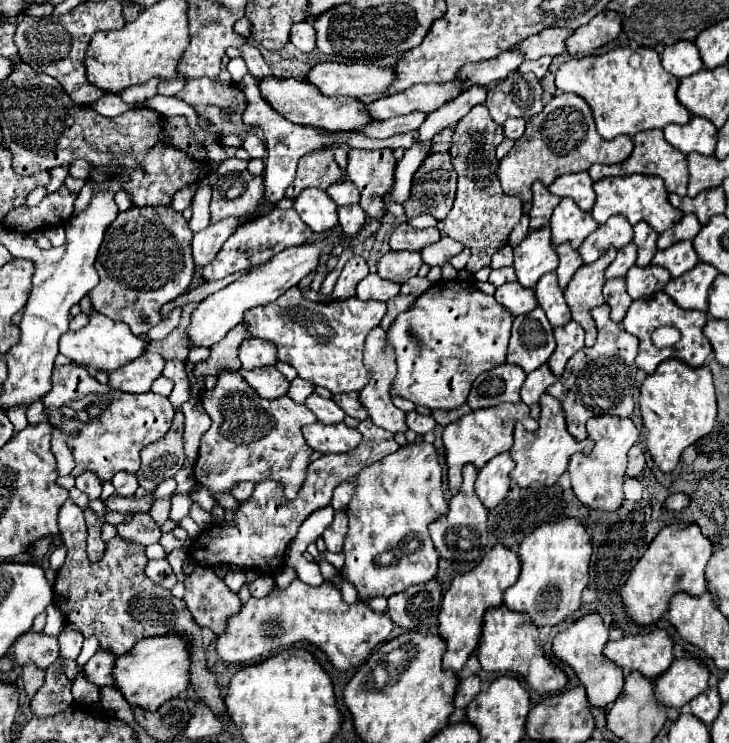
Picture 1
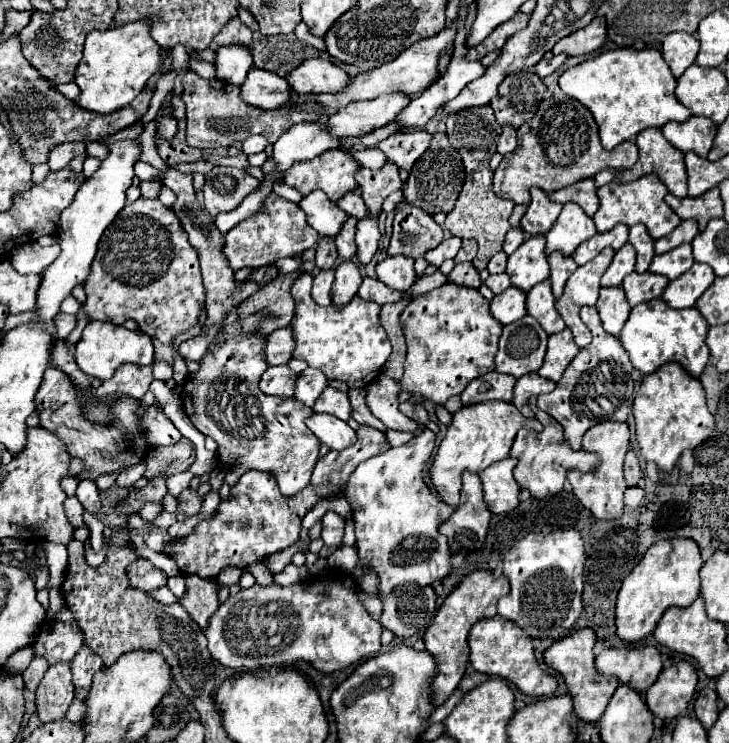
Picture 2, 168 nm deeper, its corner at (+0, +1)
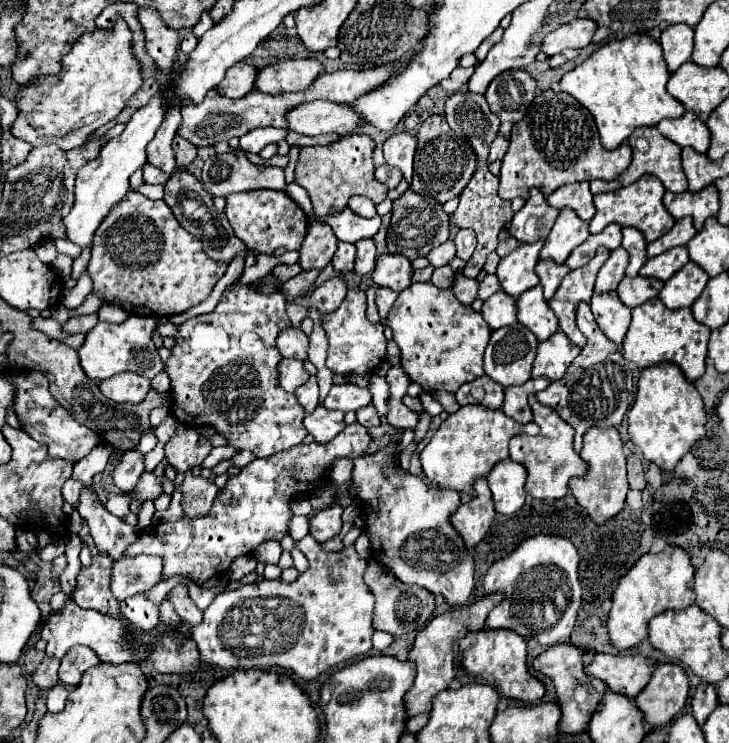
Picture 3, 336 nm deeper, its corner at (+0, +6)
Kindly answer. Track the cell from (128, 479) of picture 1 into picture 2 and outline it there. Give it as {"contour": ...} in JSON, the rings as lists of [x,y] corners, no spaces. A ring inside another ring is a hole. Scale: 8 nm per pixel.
{"contour":[[[138,463],[138,465],[132,465],[132,467],[126,467],[124,471],[120,471],[120,475],[116,477],[116,485],[120,485],[120,487],[126,487],[126,489],[130,489],[140,477],[142,477],[142,473],[144,473],[144,463]]]}

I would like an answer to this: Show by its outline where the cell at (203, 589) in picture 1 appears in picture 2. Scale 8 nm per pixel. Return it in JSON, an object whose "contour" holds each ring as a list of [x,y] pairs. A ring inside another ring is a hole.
{"contour":[[[184,575],[184,579],[186,579],[186,591],[178,603],[186,607],[190,617],[202,629],[206,629],[210,623],[210,617],[220,607],[218,585],[214,579],[204,579],[200,575]]]}

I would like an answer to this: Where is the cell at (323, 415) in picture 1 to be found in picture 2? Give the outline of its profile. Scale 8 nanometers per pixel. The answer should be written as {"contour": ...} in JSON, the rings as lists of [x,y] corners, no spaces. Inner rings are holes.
{"contour":[[[326,387],[322,391],[322,395],[316,399],[316,403],[314,403],[312,409],[316,413],[328,413],[328,415],[334,415],[334,417],[344,419],[344,421],[350,419],[350,411],[352,411],[348,395],[342,393],[342,391],[330,389],[330,387]]]}

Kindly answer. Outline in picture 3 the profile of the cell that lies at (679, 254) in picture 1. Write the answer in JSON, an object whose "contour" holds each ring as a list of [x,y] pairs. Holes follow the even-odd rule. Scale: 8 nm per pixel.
{"contour":[[[684,246],[672,248],[656,258],[650,258],[642,268],[640,268],[640,276],[648,276],[648,278],[658,278],[658,280],[668,280],[672,274],[676,274],[686,262],[688,262],[688,250]]]}

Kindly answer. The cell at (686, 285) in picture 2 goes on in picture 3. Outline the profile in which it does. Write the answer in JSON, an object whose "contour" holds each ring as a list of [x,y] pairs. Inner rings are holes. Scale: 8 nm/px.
{"contour":[[[688,262],[670,280],[664,282],[664,288],[660,292],[660,300],[670,310],[690,308],[694,304],[694,300],[702,294],[706,282],[708,282],[706,272],[698,264]]]}

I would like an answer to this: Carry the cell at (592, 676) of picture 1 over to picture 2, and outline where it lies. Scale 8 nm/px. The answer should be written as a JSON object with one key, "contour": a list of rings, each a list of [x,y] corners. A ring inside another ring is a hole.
{"contour":[[[584,627],[584,629],[574,631],[568,637],[558,639],[544,653],[546,663],[550,663],[552,669],[562,673],[562,677],[568,685],[568,691],[574,697],[574,711],[584,721],[598,721],[602,717],[602,713],[606,711],[606,703],[610,703],[610,697],[614,695],[616,687],[620,685],[620,681],[616,677],[604,677],[596,671],[594,651],[592,651],[594,643],[596,643],[596,631],[590,627]]]}

